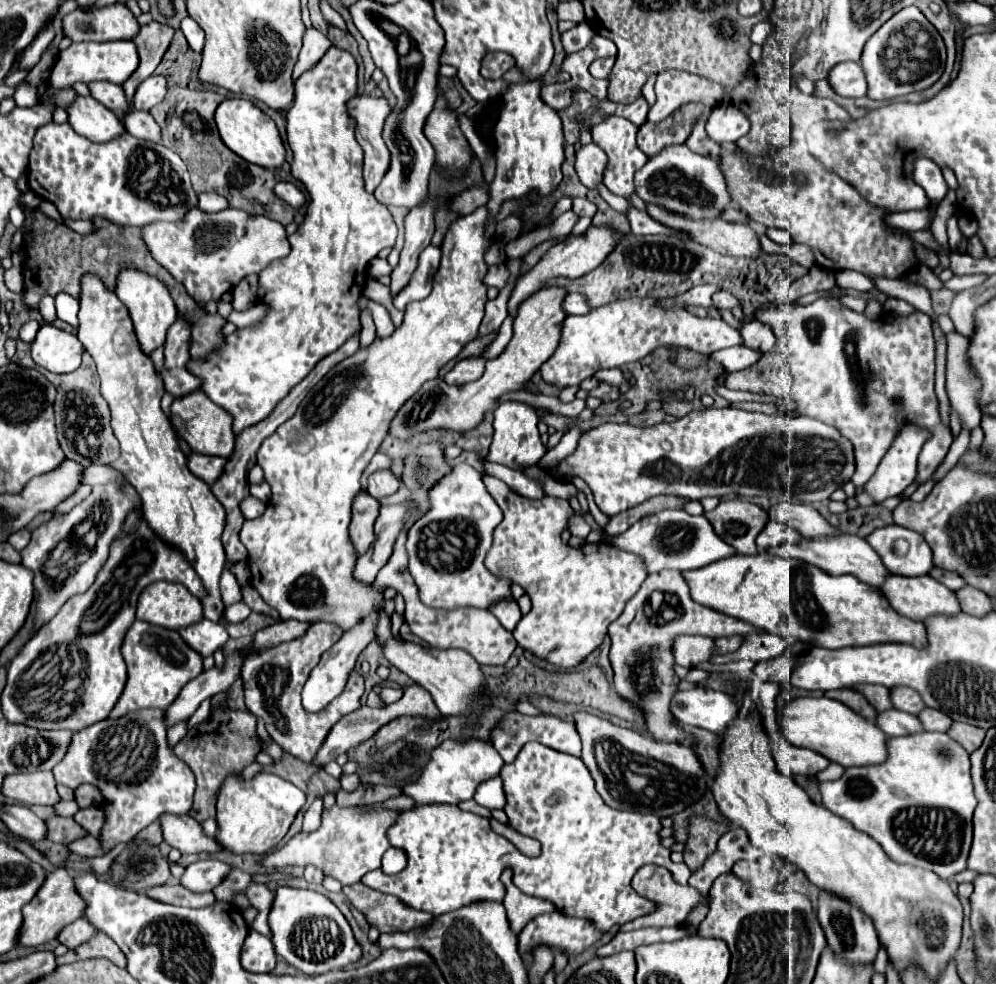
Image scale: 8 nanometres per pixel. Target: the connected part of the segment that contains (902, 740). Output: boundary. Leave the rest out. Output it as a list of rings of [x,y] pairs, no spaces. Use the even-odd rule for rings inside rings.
[[[920,733],[888,739],[888,763],[868,767],[848,767],[836,781],[818,783],[822,805],[834,815],[850,821],[858,831],[870,835],[884,853],[896,863],[906,863],[934,871],[950,881],[956,873],[966,869],[968,851],[972,845],[972,815],[976,809],[976,795],[970,779],[970,759],[946,733]]]

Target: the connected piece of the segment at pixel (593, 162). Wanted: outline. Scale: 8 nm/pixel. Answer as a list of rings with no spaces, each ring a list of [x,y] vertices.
[[[590,143],[580,147],[576,151],[576,173],[580,177],[580,183],[588,189],[598,189],[598,185],[604,179],[606,163],[608,163],[608,157],[598,145]]]

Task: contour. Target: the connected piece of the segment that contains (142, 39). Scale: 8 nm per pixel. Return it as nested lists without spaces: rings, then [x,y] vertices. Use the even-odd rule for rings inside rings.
[[[150,21],[148,25],[142,25],[140,33],[134,39],[134,43],[138,47],[138,55],[140,55],[140,65],[134,71],[134,75],[122,85],[124,91],[126,91],[126,97],[130,101],[132,101],[134,93],[136,93],[136,87],[144,79],[148,79],[154,73],[154,69],[158,67],[158,63],[162,61],[174,33],[176,33],[174,27],[162,25],[158,21]]]

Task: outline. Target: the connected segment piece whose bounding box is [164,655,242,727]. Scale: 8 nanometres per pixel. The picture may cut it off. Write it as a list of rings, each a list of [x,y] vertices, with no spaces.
[[[232,655],[230,659],[224,661],[224,671],[218,671],[214,667],[210,671],[204,671],[196,679],[192,679],[192,683],[186,683],[184,689],[180,691],[178,699],[166,711],[166,717],[164,717],[166,727],[178,725],[178,723],[190,719],[204,699],[210,699],[216,693],[226,691],[238,679],[240,663],[242,663],[240,657]]]

